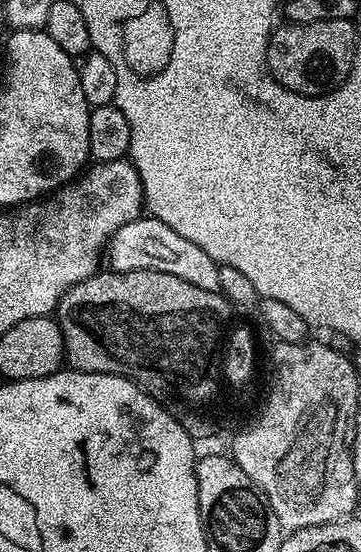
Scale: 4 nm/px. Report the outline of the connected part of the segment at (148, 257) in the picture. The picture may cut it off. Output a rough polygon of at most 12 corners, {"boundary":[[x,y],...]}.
{"boundary":[[140,217],[111,234],[113,271],[173,273],[219,291],[220,264],[165,221]]}

